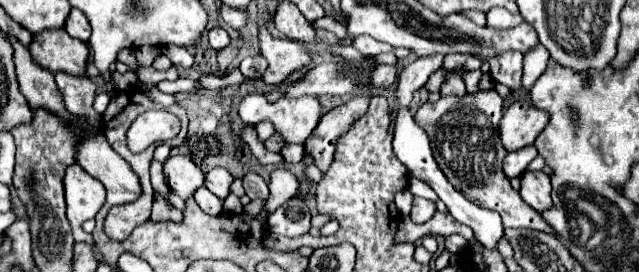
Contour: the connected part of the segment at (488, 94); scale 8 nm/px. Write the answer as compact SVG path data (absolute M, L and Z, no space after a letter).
M496 90L466 94L462 98L442 96L436 104L422 104L414 116L416 124L430 138L436 164L452 182L452 186L460 190L470 202L476 202L488 210L496 210L502 216L504 228L532 228L558 236L548 226L548 222L544 222L542 214L520 198L502 172L502 160L508 156L508 152L504 150L498 134L500 118L502 98L496 94Z

